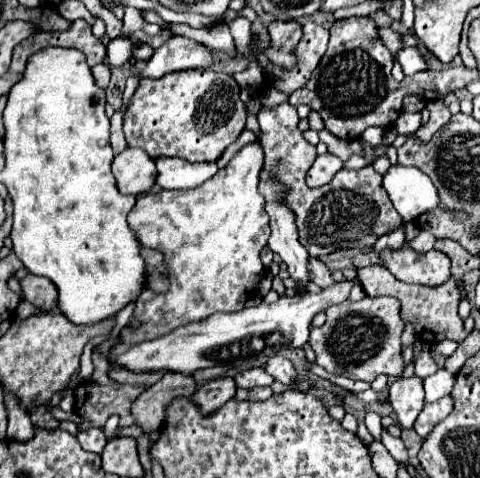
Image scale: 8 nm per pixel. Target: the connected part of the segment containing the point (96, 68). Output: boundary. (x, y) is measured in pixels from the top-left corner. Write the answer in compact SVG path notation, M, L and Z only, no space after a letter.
M107 63L93 65L93 67L91 67L91 73L93 73L95 81L97 81L97 87L107 89L107 85L109 85L109 77L111 77L111 69L109 69L109 65L107 65Z

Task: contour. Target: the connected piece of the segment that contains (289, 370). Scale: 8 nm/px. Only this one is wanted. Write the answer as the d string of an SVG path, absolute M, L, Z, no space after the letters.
M275 355L267 361L267 367L265 371L269 375L273 375L277 381L281 381L283 385L291 385L295 379L297 379L297 371L293 367L293 363L281 355Z

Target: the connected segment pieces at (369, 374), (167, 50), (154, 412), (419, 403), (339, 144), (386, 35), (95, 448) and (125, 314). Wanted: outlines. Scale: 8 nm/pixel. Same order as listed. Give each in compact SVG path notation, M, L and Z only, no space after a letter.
M365 297L361 301L343 301L329 307L327 321L321 327L311 327L309 345L317 353L317 365L323 369L361 381L375 381L379 375L401 377L405 361L401 355L403 321L395 297Z
M175 35L169 39L169 43L163 43L159 49L155 49L155 55L139 73L139 79L161 79L173 71L209 69L211 59L213 57L209 55L209 47L203 43Z
M165 373L161 381L149 387L135 403L133 417L147 431L159 431L167 417L167 407L175 397L191 397L197 389L197 381L191 375Z
M419 377L409 379L397 379L389 387L389 403L395 409L399 423L405 429L411 429L417 415L423 409L425 393L423 393L423 381Z
M323 129L321 133L319 133L319 137L321 137L321 141L329 147L329 153L333 153L333 155L337 155L337 157L341 157L343 161L347 161L351 155L363 155L363 147L361 147L361 143L359 141L349 141L349 143L345 143L345 141L337 141L327 129Z
M381 29L381 39L383 39L383 43L387 45L387 49L391 51L393 57L397 57L397 53L405 47L403 41L401 41L401 35L395 33L393 29Z
M101 429L79 431L77 441L81 443L81 447L83 447L85 451L91 451L91 453L97 453L97 455L101 455L101 451L103 451L103 447L105 447L105 443L107 443L107 439L105 439L105 435L103 435Z
M131 302L129 303L126 307L124 307L115 317L116 319L116 326L114 327L112 333L111 333L111 337L117 336L119 335L121 329L128 324L128 322L130 321L132 315L133 315L133 311L135 308L135 302Z

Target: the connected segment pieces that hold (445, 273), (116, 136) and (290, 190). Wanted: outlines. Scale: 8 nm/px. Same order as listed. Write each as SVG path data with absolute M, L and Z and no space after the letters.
M403 245L393 251L365 251L357 253L351 263L361 269L367 265L383 265L387 267L399 281L403 283L419 283L419 285L441 285L451 273L451 259L441 251L417 253L411 245Z
M115 111L113 117L111 117L111 147L115 153L121 153L123 149L127 149L127 143L125 143L125 137L123 137L123 131L121 131L121 111Z
M281 103L277 107L261 107L257 119L261 125L261 145L265 149L265 169L271 173L271 179L279 179L285 187L283 201L295 213L299 241L311 257L329 255L337 249L369 249L381 235L401 225L401 217L383 191L381 175L371 165L359 171L341 169L333 181L321 189L307 187L305 175L317 151L301 135L297 127L299 115L293 105Z

